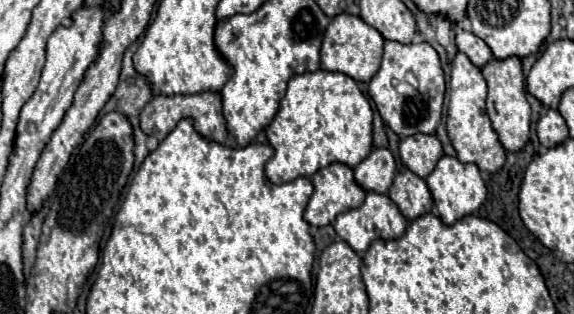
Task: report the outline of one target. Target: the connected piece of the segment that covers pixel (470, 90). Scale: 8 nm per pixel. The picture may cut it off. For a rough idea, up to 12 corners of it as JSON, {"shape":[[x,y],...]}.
{"shape":[[457,54],[447,134],[459,162],[497,174],[505,150],[481,70]]}

